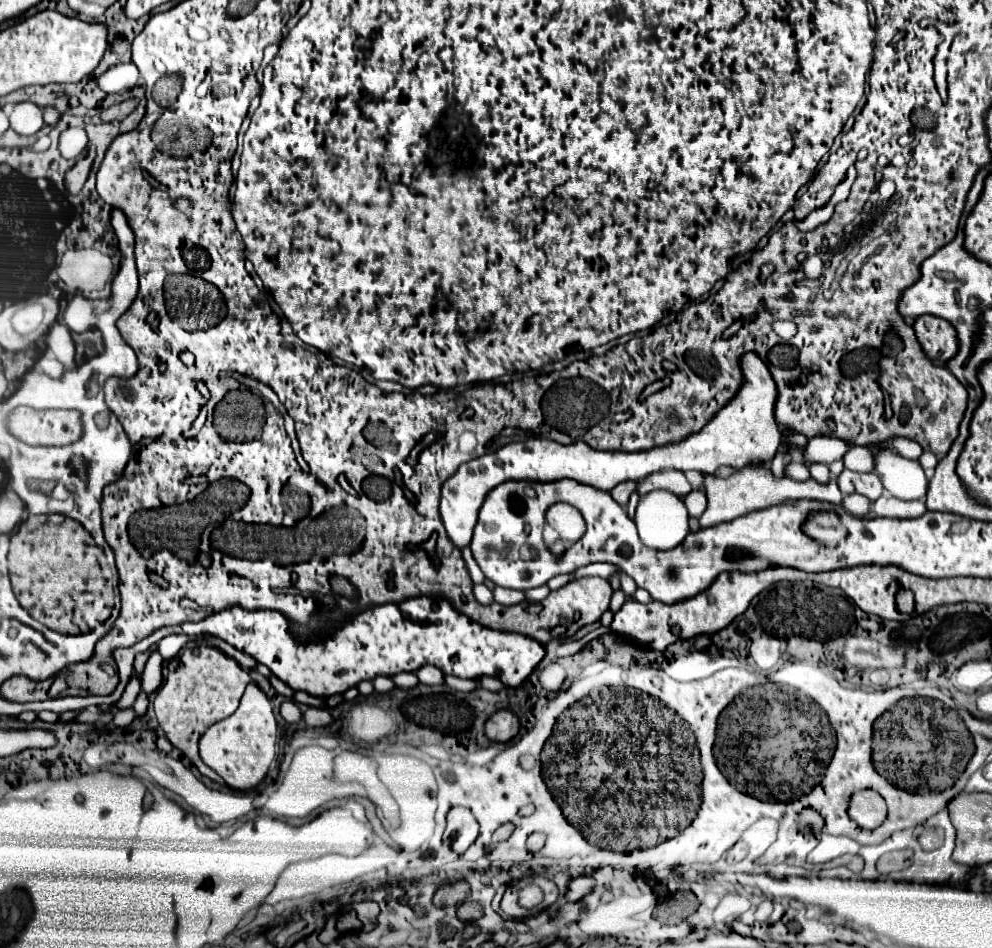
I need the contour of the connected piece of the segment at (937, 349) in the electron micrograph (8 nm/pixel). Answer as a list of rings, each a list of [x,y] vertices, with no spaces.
[[[919,316],[913,324],[923,352],[939,366],[945,366],[957,352],[955,328],[937,316]]]

